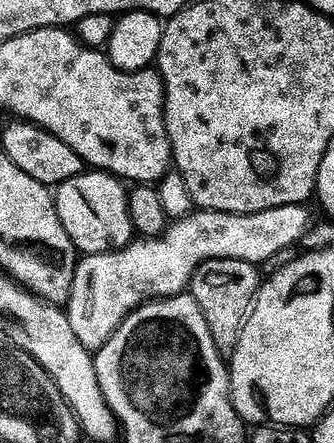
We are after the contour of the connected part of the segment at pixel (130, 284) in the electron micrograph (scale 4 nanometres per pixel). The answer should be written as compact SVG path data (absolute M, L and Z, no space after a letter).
M292 204L246 216L197 210L184 218L174 219L161 236L153 239L134 239L133 243L117 252L104 252L94 256L82 255L77 261L77 268L73 271L73 289L67 305L71 330L75 330L75 338L79 338L79 342L83 342L83 346L95 354L109 341L113 331L142 304L166 296L182 295L192 285L195 270L199 270L204 260L235 258L261 266L264 265L264 260L273 260L288 248L296 249L311 225L307 209L308 207Z

